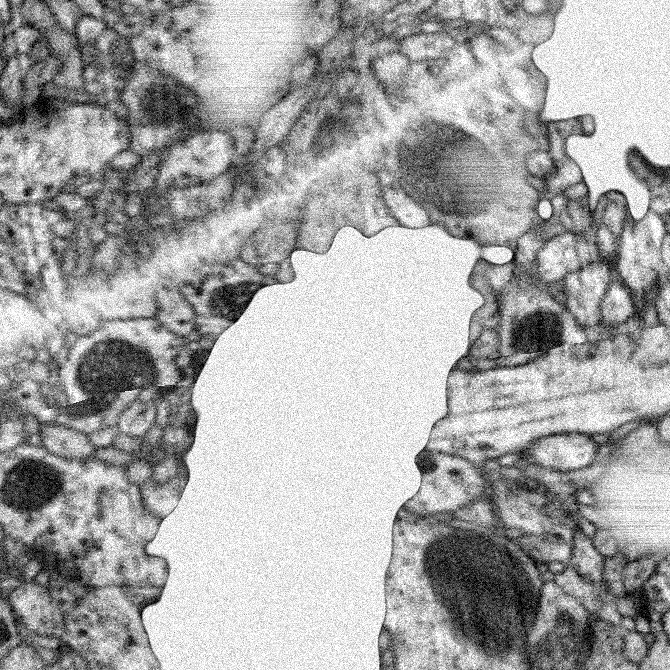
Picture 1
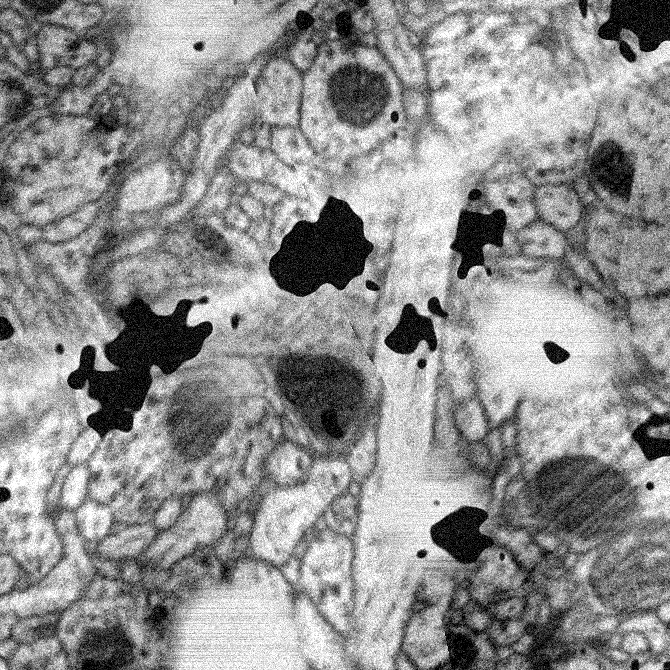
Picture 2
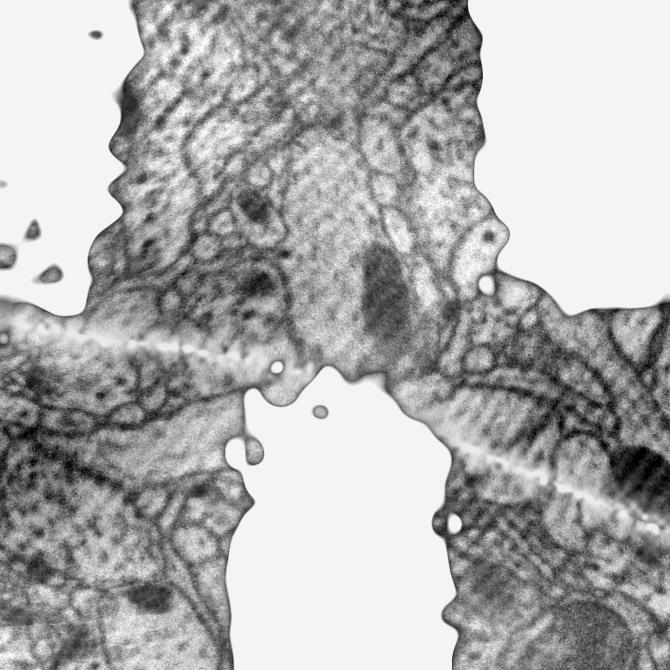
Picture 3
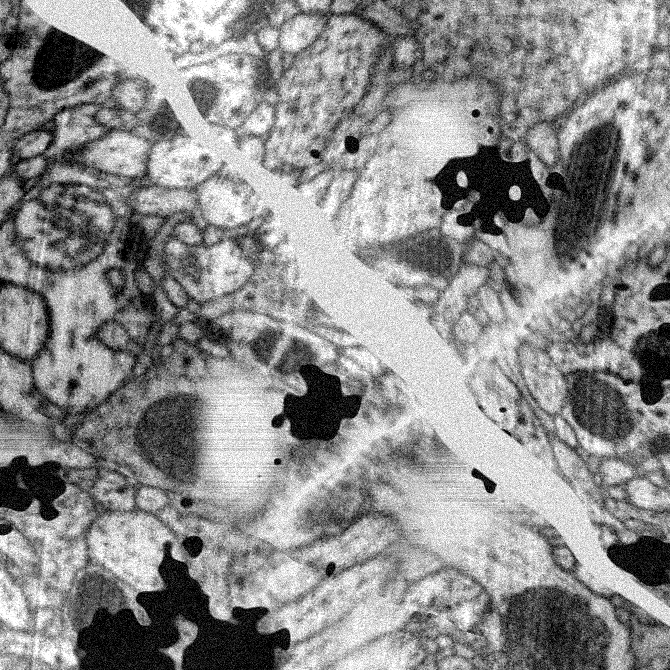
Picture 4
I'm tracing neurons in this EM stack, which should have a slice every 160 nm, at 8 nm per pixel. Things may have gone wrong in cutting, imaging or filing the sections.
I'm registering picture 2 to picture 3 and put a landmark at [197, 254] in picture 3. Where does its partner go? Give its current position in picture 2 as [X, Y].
[265, 201]

